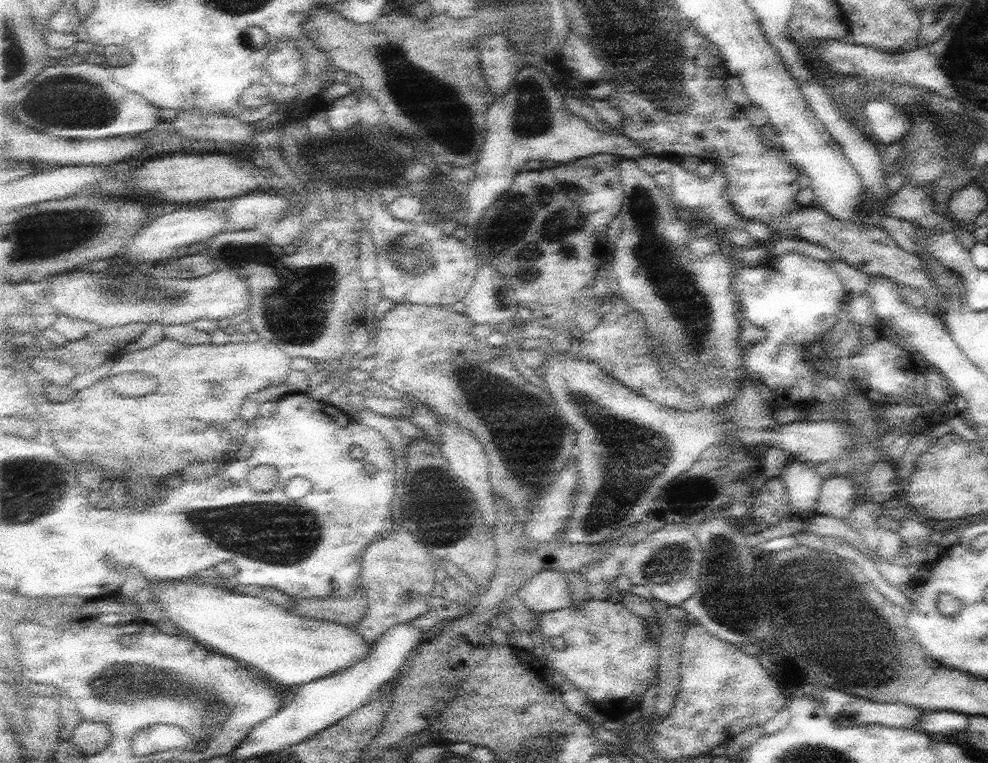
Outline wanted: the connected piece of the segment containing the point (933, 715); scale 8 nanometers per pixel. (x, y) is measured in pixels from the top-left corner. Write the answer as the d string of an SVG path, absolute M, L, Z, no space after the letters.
M949 711L929 712L922 718L918 726L914 726L916 732L926 734L956 734L956 732L966 731L970 722L970 715L952 713Z

